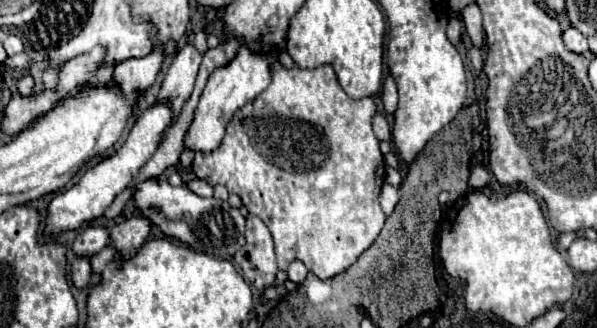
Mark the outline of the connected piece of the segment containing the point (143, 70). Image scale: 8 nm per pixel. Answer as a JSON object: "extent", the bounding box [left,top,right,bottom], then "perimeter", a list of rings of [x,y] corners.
{"extent":[106,48,164,94],"perimeter":[[[162,48],[154,50],[152,54],[148,54],[144,58],[130,58],[130,60],[118,62],[114,66],[114,74],[106,82],[106,86],[112,86],[112,82],[116,82],[116,86],[120,86],[120,90],[124,90],[124,94],[136,94],[136,90],[140,90],[140,94],[144,94],[154,84],[162,62],[164,62]]]}

